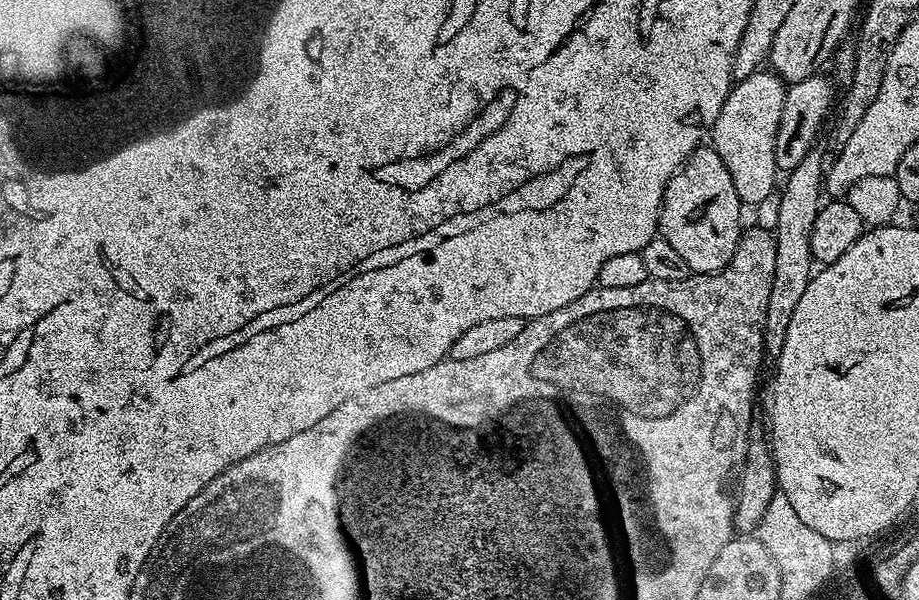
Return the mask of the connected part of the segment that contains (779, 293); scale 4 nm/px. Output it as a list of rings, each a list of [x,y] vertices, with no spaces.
[[[813,146],[802,162],[787,173],[788,180],[779,189],[778,222],[774,229],[776,249],[774,250],[774,282],[770,282],[770,302],[766,306],[766,322],[764,323],[763,359],[775,362],[782,354],[782,346],[786,342],[786,330],[790,326],[790,318],[794,314],[794,306],[798,306],[798,298],[806,294],[806,286],[814,275],[814,261],[810,254],[810,230],[814,230],[814,218],[818,218],[818,210],[822,203],[822,185],[826,175],[826,160]]]

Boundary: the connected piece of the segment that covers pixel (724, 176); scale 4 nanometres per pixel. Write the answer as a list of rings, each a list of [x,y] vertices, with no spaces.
[[[701,146],[690,153],[684,165],[668,180],[660,202],[658,234],[670,242],[670,246],[674,246],[675,252],[682,257],[682,262],[686,262],[689,273],[717,272],[728,265],[740,241],[740,211],[742,205],[734,190],[730,170],[726,170],[722,158],[718,158],[711,146]]]

